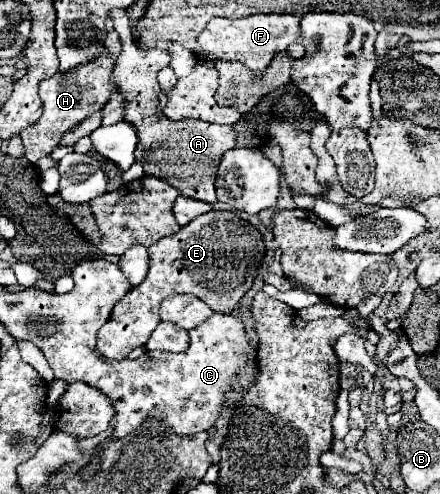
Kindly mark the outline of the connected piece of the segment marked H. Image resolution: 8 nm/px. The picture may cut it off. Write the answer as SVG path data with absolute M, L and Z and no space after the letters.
M102 51L96 59L82 63L66 73L56 73L50 79L44 79L40 83L40 99L42 99L42 117L20 131L20 139L26 149L26 159L30 163L36 163L40 157L50 155L50 151L58 145L60 137L72 129L72 125L78 125L82 119L86 119L92 111L100 111L112 97L112 83L110 73L114 69L114 59L108 51Z

